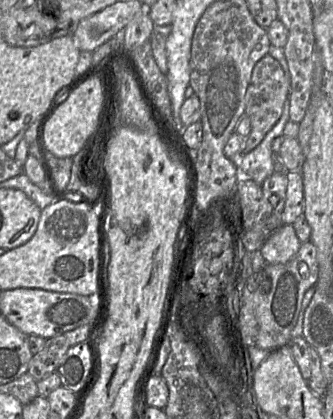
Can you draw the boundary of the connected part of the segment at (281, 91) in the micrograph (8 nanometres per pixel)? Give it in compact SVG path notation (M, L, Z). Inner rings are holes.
M266 55L256 63L245 95L245 115L250 119L251 132L243 142L241 155L256 148L280 119L284 103L289 97L289 90L289 81L287 81L284 71L276 59Z

